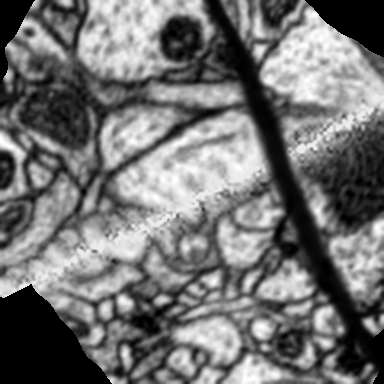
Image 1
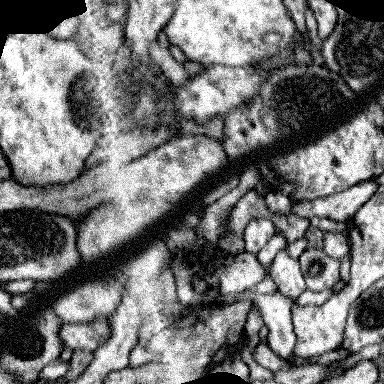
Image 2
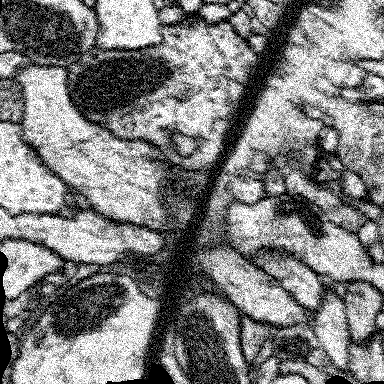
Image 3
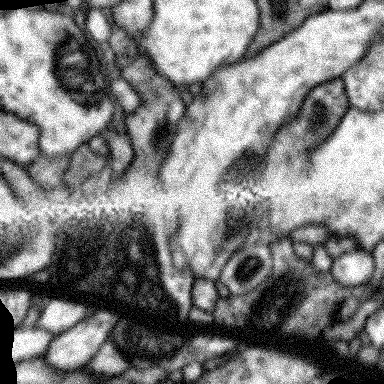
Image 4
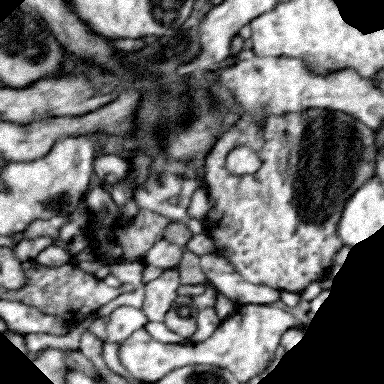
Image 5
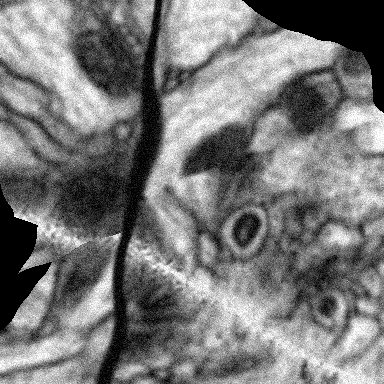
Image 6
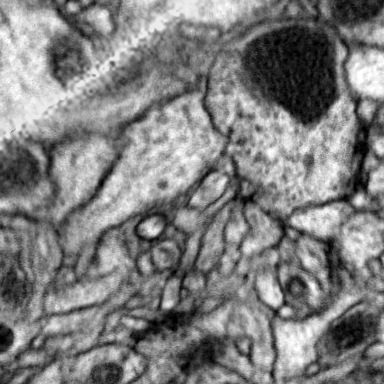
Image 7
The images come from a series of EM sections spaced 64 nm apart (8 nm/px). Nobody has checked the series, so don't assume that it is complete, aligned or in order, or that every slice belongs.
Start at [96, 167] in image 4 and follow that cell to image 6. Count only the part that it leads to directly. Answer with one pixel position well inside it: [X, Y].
[93, 147]

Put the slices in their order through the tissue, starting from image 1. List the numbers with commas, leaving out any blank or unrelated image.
1, 7, 2, 5, 3, 6, 4

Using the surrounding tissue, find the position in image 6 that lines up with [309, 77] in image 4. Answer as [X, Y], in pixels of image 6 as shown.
[299, 66]

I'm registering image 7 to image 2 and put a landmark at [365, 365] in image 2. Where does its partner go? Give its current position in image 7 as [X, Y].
[344, 379]

